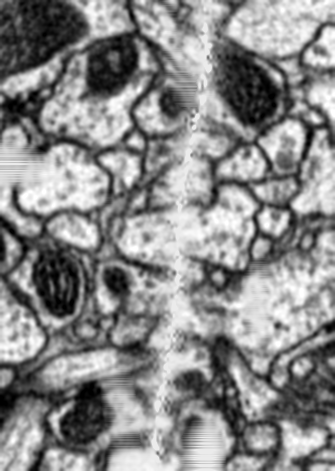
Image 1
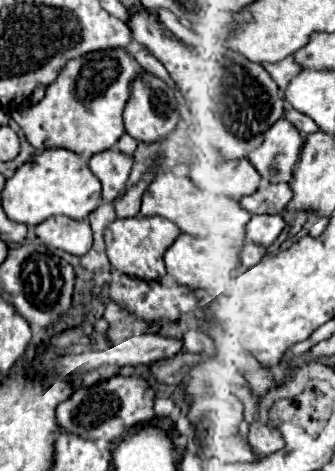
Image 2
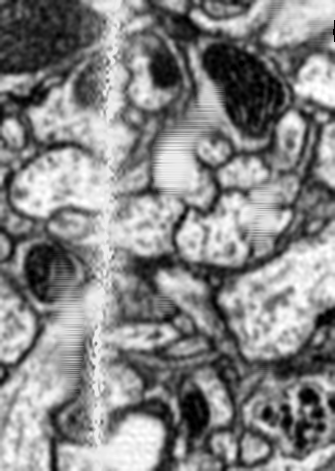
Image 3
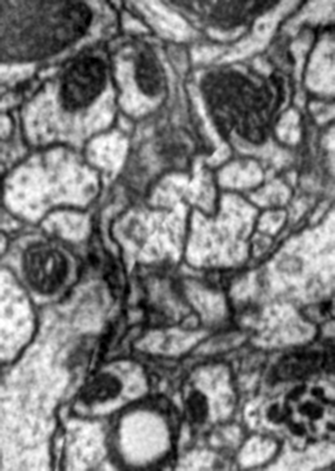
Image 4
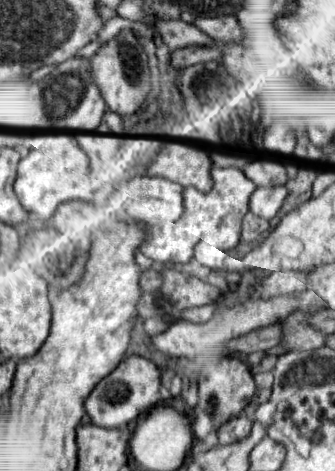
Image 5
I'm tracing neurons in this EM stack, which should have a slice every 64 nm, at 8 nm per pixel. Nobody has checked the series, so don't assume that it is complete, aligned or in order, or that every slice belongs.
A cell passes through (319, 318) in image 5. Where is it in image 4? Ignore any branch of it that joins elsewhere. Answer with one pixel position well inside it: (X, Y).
(319, 314)

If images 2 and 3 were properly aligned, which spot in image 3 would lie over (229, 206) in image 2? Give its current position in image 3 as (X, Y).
(241, 199)

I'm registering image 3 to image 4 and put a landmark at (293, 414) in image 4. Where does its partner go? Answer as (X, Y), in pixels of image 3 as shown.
(283, 417)

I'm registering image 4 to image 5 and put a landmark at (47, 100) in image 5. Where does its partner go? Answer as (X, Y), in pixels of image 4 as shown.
(60, 94)

